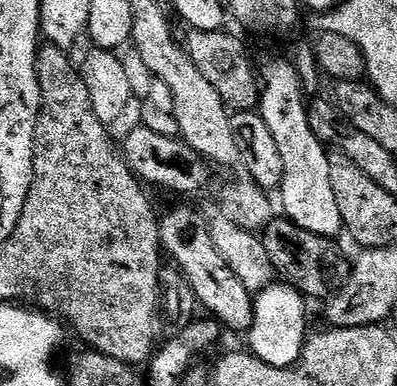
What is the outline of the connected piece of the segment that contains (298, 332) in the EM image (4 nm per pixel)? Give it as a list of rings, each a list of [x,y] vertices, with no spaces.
[[[281,281],[270,283],[257,292],[254,299],[252,326],[246,337],[252,340],[253,357],[279,369],[295,366],[301,360],[304,343],[308,337],[306,325],[307,298],[295,285]]]

